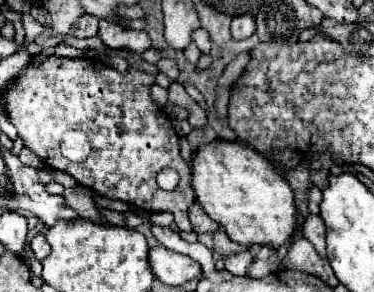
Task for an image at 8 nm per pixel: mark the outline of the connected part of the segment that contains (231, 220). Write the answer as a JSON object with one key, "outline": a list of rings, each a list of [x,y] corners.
{"outline":[[[214,140],[208,144],[202,144],[194,150],[192,158],[192,190],[196,194],[196,200],[204,208],[204,212],[216,220],[230,240],[240,244],[270,244],[274,248],[288,242],[298,226],[296,208],[294,208],[294,192],[284,182],[284,178],[274,170],[274,166],[256,150],[242,142],[228,142],[228,140]]]}

